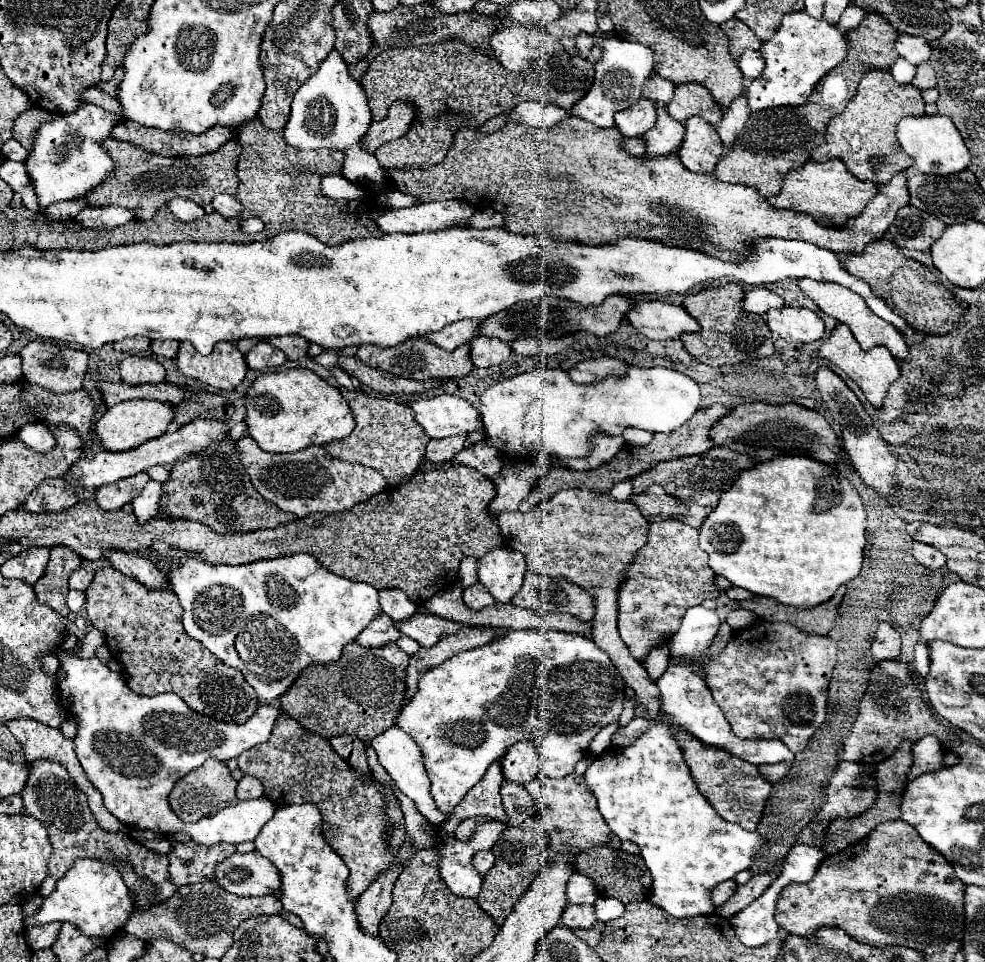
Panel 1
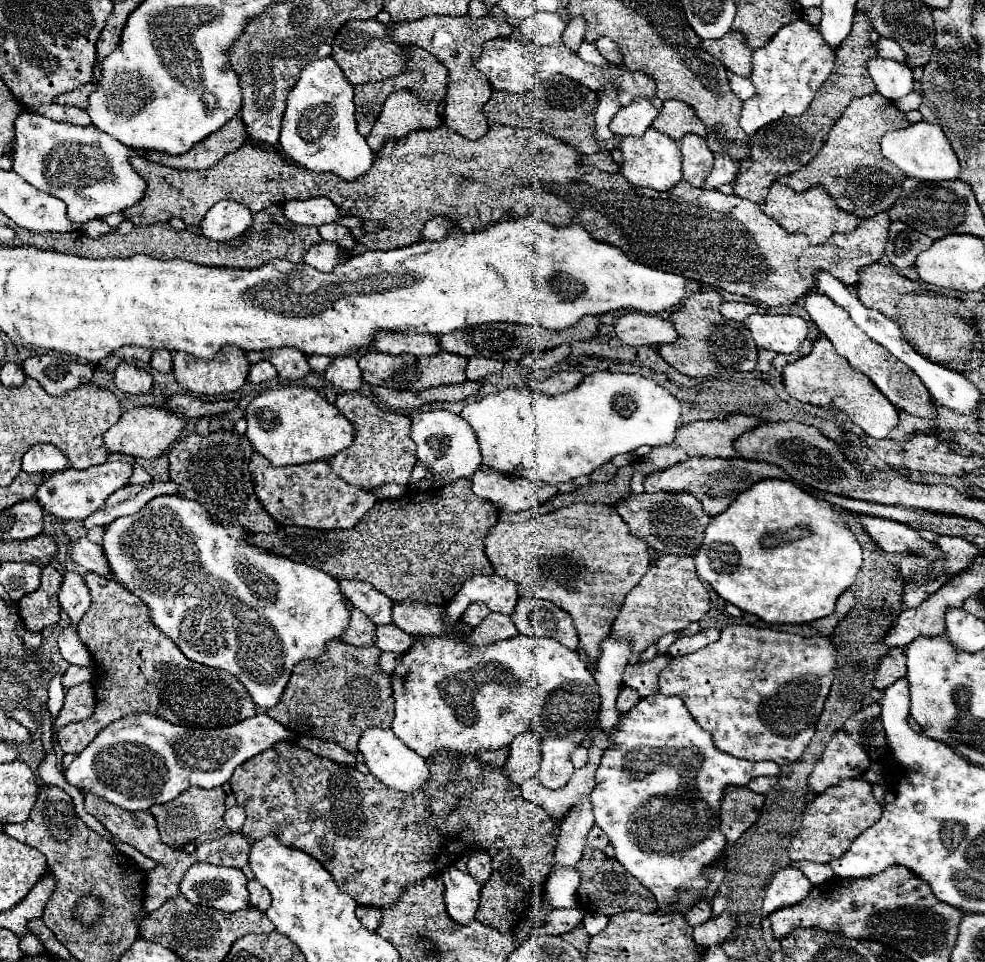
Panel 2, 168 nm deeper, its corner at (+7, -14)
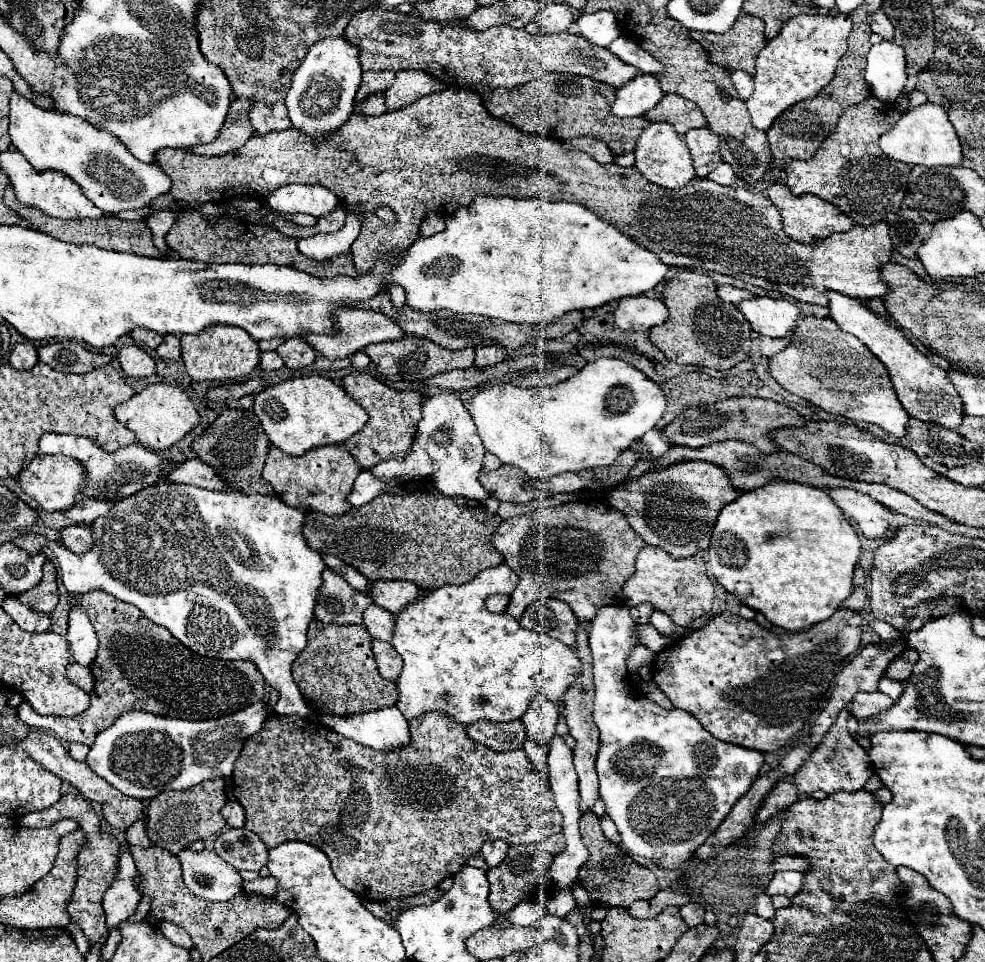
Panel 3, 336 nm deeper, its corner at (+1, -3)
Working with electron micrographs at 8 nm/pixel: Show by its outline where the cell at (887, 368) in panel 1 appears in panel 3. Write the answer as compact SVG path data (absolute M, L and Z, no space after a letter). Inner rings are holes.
M801 318L791 344L771 358L771 376L791 394L797 394L829 414L871 422L901 438L909 414L895 396L885 366L857 338L841 332L831 318Z

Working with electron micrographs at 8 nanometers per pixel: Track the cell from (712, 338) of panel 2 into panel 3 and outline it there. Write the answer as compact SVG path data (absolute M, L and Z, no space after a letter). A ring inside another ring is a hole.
M683 270L673 276L663 290L663 302L669 308L669 320L661 326L653 326L649 338L671 362L727 370L751 356L749 322L737 306L717 296L717 284L707 274Z

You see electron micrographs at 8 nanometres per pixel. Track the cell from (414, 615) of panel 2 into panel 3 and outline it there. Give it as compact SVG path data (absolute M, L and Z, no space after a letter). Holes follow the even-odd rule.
M375 582L371 588L371 598L375 604L383 606L391 614L401 614L407 606L415 604L423 592L413 582Z

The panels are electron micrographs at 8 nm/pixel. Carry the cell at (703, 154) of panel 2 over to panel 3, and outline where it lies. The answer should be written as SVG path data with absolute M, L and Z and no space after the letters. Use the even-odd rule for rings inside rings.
M695 128L685 134L685 142L691 150L691 158L695 164L695 172L699 178L705 178L717 164L721 162L719 156L719 136L709 128Z

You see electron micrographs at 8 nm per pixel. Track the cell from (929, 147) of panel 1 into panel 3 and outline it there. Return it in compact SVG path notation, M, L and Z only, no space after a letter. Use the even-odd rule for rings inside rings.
M931 102L917 106L911 112L905 112L903 118L879 138L879 146L889 158L901 160L911 166L915 164L919 166L959 166L961 164L961 144L955 134L955 128L949 122L947 112L941 106L931 104Z

